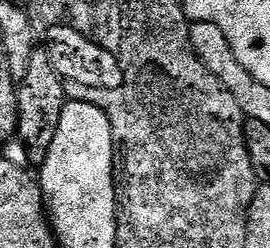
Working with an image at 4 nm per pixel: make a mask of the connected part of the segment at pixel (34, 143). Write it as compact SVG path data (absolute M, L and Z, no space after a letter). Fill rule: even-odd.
M35 48L30 54L26 69L21 71L18 91L18 133L17 141L26 149L30 164L40 164L48 156L48 148L52 148L52 140L56 137L56 124L60 124L60 112L64 112L67 96L64 92L62 77L50 62L48 52L44 48Z

